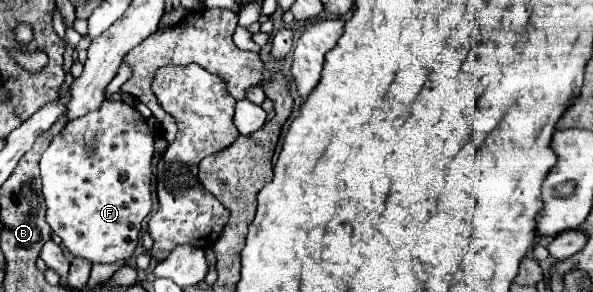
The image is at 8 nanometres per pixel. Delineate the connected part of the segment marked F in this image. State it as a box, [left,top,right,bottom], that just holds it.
[40,100,154,262]

